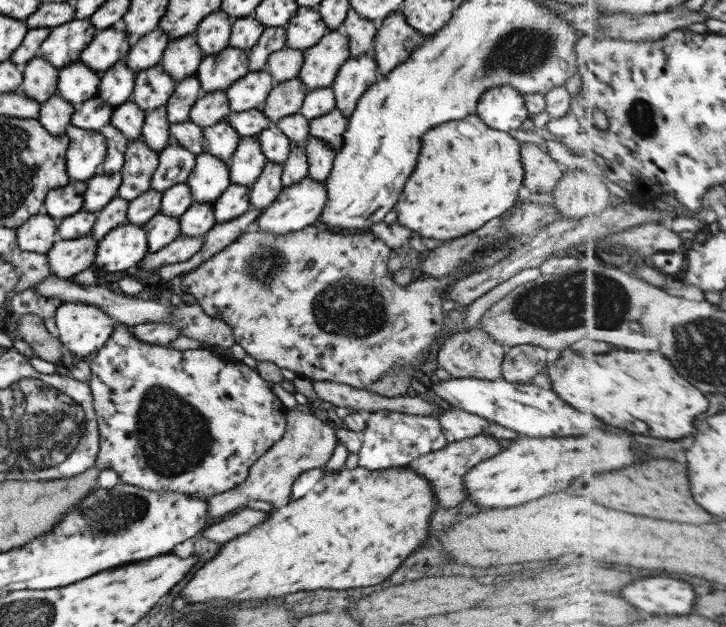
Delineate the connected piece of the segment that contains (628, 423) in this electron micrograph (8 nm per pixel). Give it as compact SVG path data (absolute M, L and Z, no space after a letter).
M565 349L560 352L549 352L549 356L547 361L549 361L549 369L548 378L551 384L551 391L553 391L561 400L565 400L565 402L569 402L569 406L571 408L575 408L575 410L579 410L579 412L585 412L585 414L593 414L593 412L597 412L597 416L601 418L601 420L605 420L607 424L611 424L611 426L617 426L617 428L625 428L625 430L629 430L629 432L635 432L635 434L649 434L649 436L655 436L655 438L667 438L667 440L679 440L679 438L685 438L685 436L689 436L691 434L691 430L695 428L695 418L699 416L699 414L703 414L703 412L707 412L709 410L709 400L705 398L705 394L699 390L699 388L695 388L693 384L689 384L675 368L673 368L673 364L661 354L661 352L625 352L625 350L617 350L617 352L611 352L611 356L609 354L597 354L597 356L579 356L580 352L575 352L571 350L571 352L565 352Z

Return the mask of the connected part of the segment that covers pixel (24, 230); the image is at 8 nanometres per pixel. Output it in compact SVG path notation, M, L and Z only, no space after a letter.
M43 211L31 215L16 228L15 243L25 252L45 254L57 240L56 225L57 221Z

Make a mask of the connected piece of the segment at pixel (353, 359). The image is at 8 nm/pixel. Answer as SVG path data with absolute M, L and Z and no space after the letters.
M252 225L244 234L241 234L232 244L225 246L221 252L213 254L209 260L205 260L203 264L193 268L191 272L185 272L179 278L177 287L178 293L191 294L194 300L201 306L201 310L213 318L228 324L233 331L233 342L239 344L245 353L255 359L255 362L268 360L273 362L279 368L287 368L294 372L296 376L311 381L325 380L339 384L347 384L353 388L365 389L371 383L377 382L381 375L385 375L387 371L395 368L403 368L405 365L413 365L418 368L420 364L425 362L428 350L435 340L435 335L441 331L443 327L443 310L441 310L441 302L445 285L449 285L451 281L465 277L471 274L471 269L465 264L461 264L455 274L447 274L439 278L421 276L418 280L412 280L406 286L400 286L393 281L392 274L386 269L386 258L389 258L392 250L383 245L376 237L369 232L361 233L335 233L333 230L325 230L318 225L309 225L298 232L291 232L286 236L274 236L270 233L259 233L259 228Z

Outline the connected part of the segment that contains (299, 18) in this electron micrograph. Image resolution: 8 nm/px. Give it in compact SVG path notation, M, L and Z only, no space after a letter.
M309 7L297 8L295 16L289 20L284 30L285 47L299 51L313 46L327 33L319 12Z

